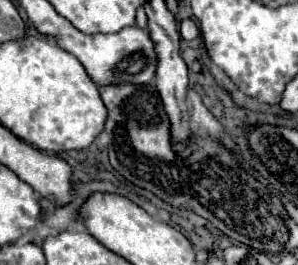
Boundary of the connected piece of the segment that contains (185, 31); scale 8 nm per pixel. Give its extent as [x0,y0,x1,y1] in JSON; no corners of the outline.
[180,19,200,41]

